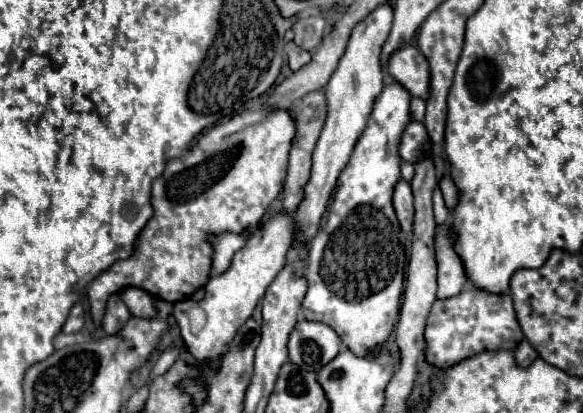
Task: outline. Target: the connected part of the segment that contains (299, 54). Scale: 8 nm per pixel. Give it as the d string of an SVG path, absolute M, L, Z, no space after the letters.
M293 41L285 43L285 53L289 57L289 67L293 71L299 71L301 67L305 67L309 61L311 61L311 53L305 51L305 49L299 49Z

